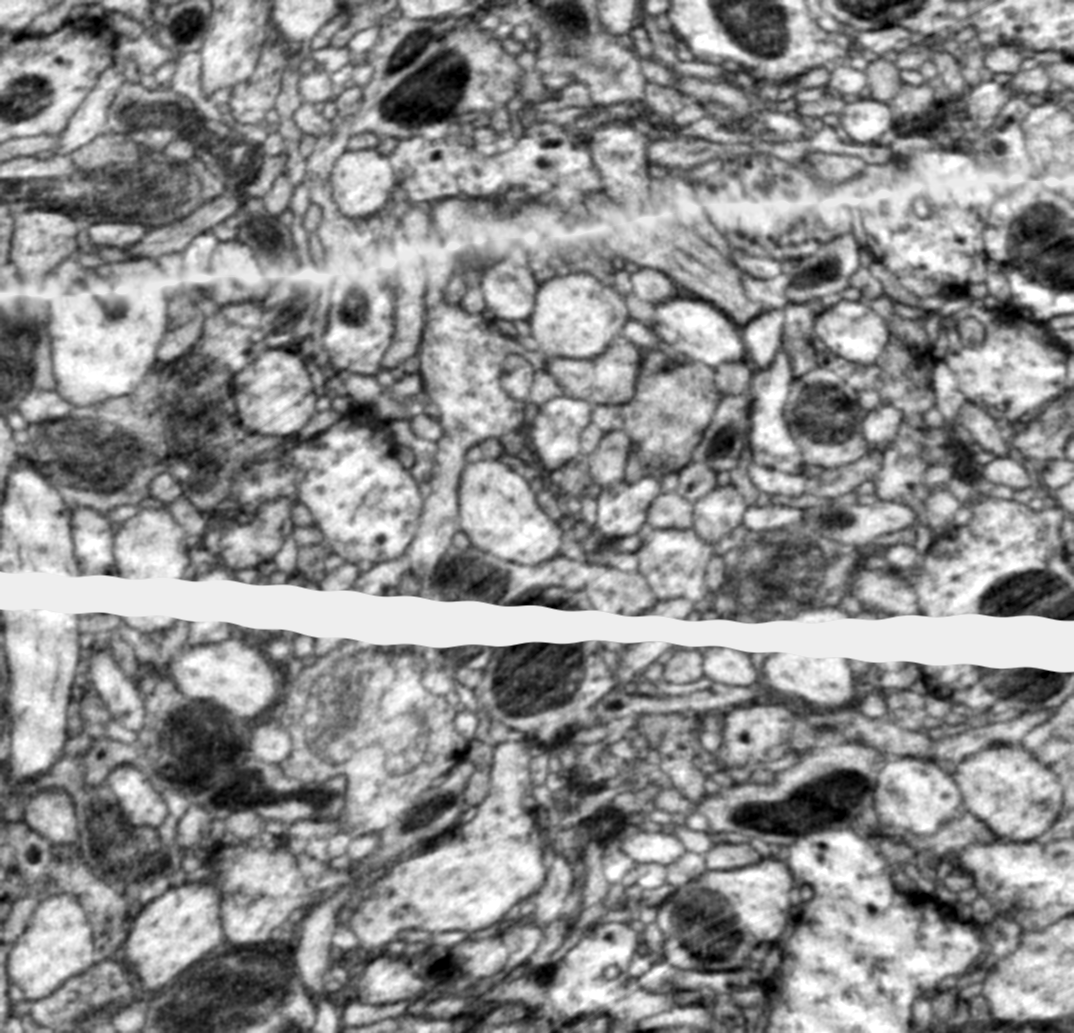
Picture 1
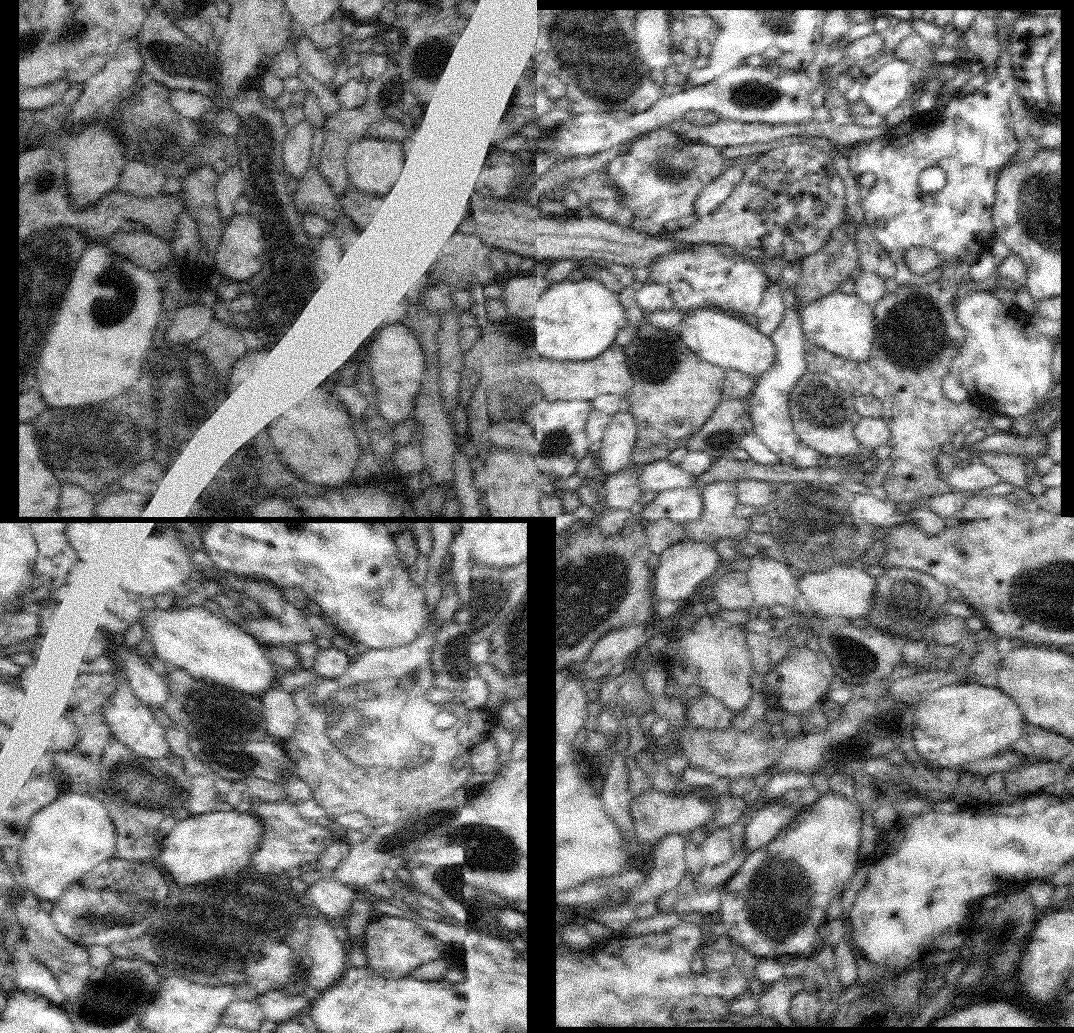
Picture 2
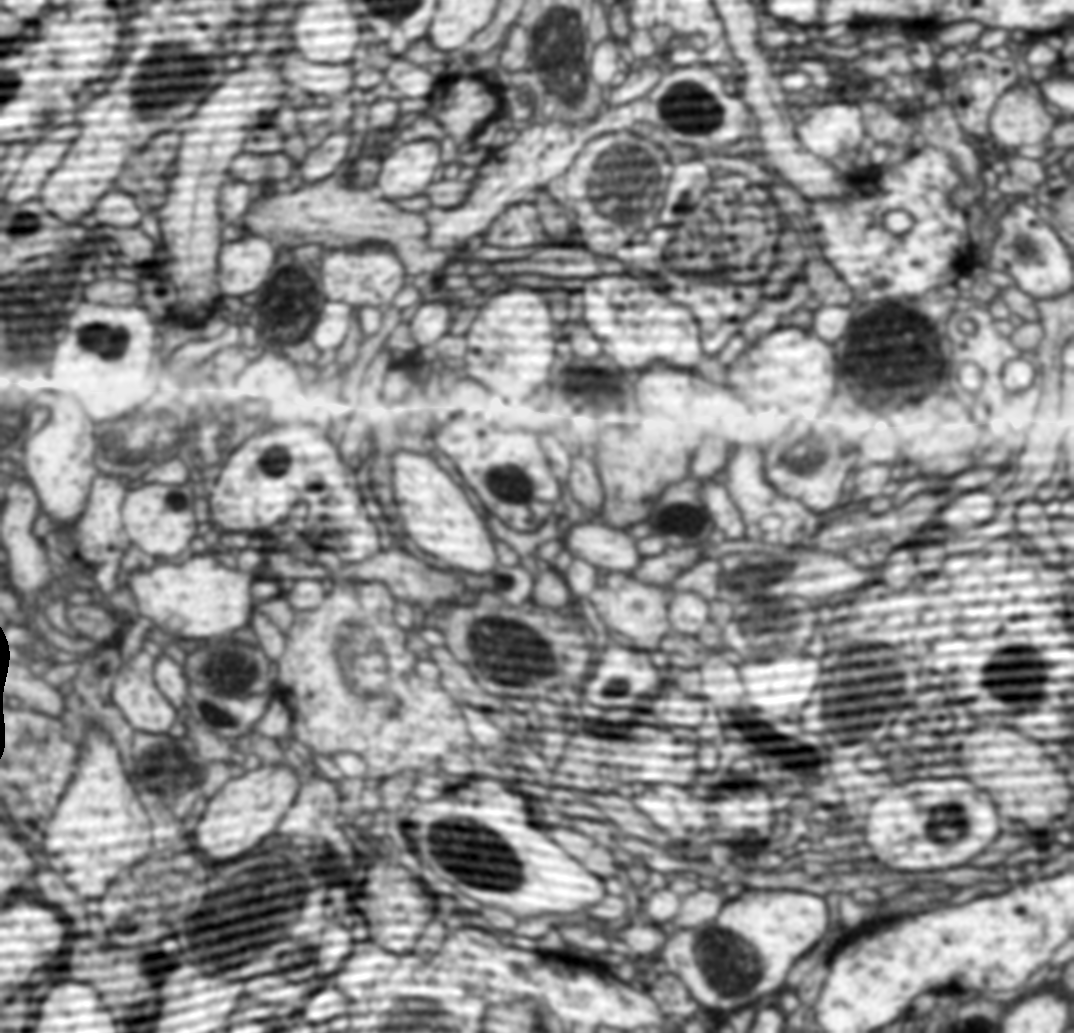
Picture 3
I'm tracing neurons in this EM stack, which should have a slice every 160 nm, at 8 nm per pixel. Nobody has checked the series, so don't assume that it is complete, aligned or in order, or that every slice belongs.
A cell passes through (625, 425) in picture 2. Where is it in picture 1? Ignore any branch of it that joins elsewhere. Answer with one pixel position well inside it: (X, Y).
(608, 464)

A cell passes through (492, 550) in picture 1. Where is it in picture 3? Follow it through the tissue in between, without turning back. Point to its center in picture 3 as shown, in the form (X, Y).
(437, 515)

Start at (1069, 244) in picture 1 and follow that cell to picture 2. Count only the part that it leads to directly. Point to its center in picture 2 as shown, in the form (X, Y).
(1045, 211)

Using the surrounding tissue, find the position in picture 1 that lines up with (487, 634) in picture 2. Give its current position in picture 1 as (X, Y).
(468, 661)

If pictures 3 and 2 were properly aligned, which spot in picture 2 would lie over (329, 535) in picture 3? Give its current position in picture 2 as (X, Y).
(359, 621)

